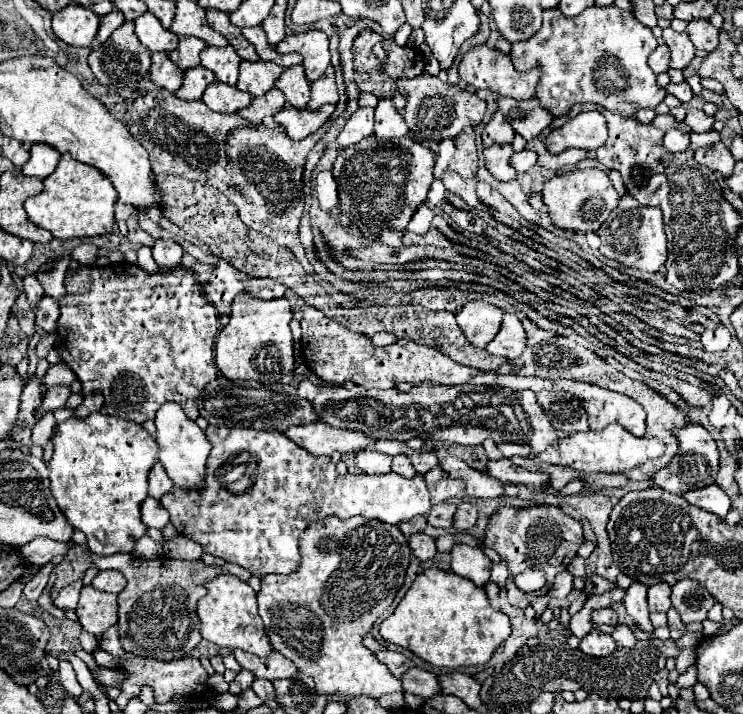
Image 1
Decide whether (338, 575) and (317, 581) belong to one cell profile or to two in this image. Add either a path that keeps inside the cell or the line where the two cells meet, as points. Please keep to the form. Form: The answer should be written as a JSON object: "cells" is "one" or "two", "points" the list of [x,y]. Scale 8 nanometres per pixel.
{"cells":"one","points":[[324,585]]}

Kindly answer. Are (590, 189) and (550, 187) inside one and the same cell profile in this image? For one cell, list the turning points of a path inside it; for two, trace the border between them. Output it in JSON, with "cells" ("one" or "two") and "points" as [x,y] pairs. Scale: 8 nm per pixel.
{"cells":"one","points":[[590,190]]}

